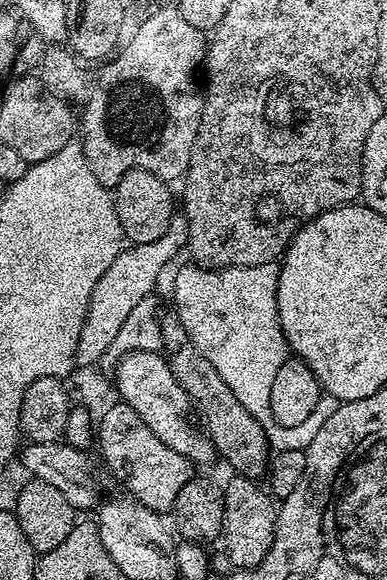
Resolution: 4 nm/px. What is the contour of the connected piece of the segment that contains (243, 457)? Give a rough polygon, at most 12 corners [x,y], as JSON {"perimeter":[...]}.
{"perimeter":[[173,310],[160,334],[176,382],[237,475],[265,477],[272,449]]}

